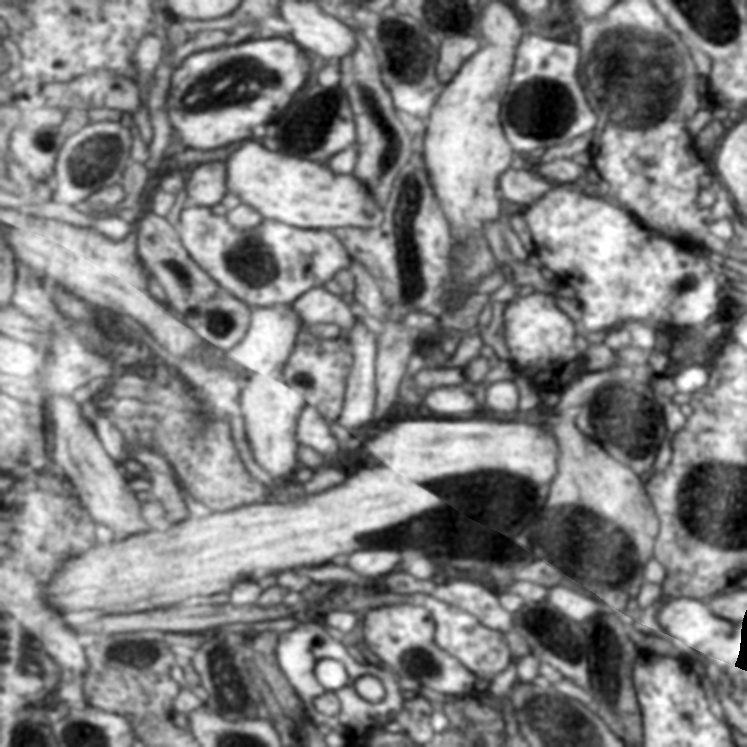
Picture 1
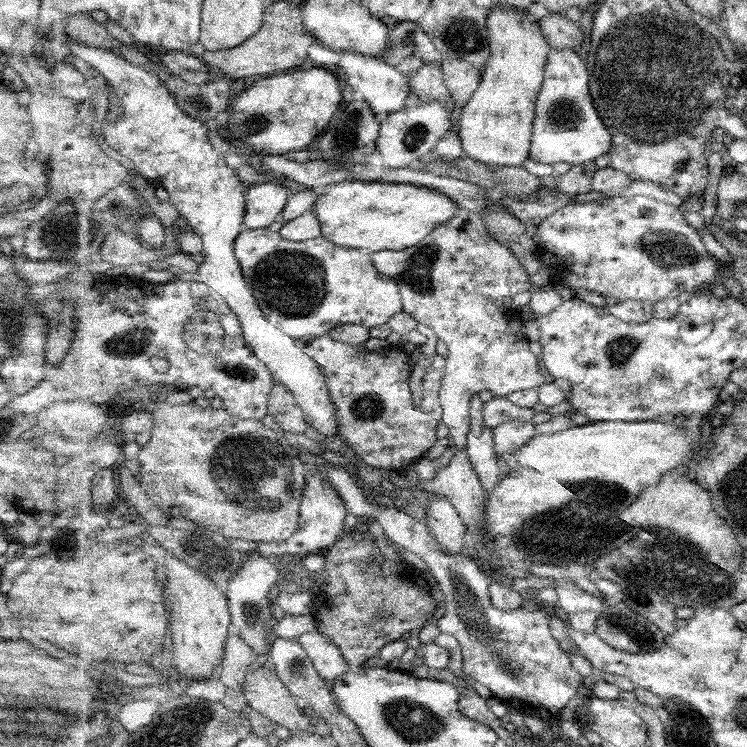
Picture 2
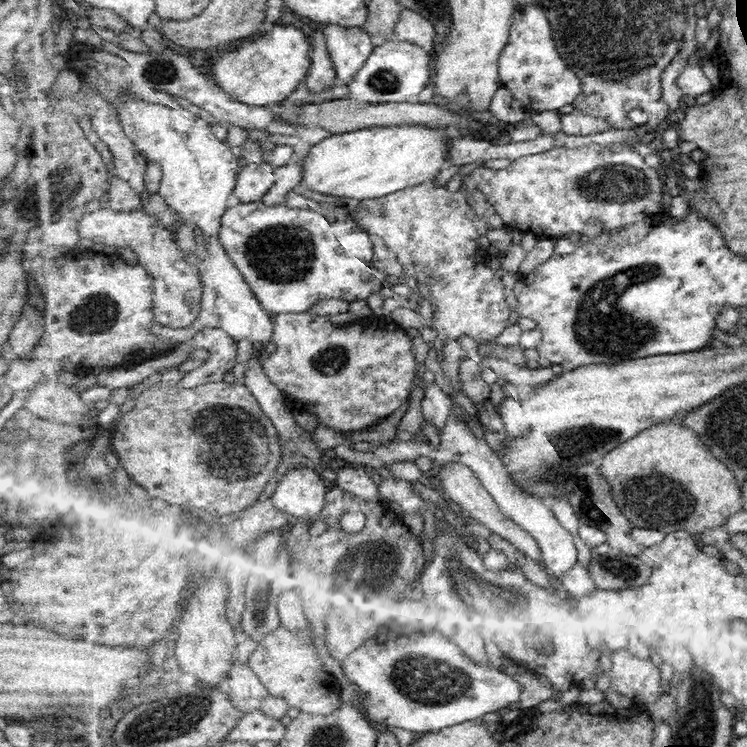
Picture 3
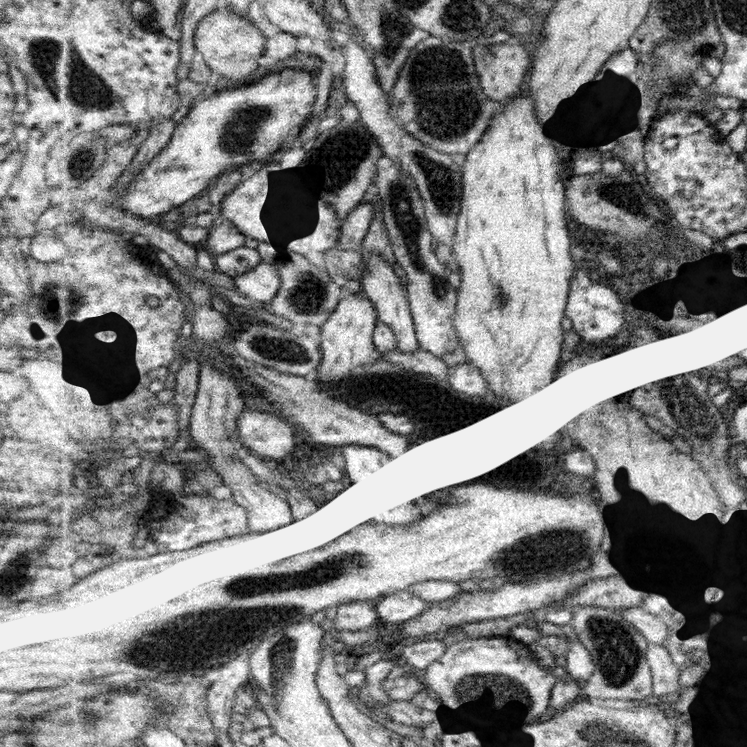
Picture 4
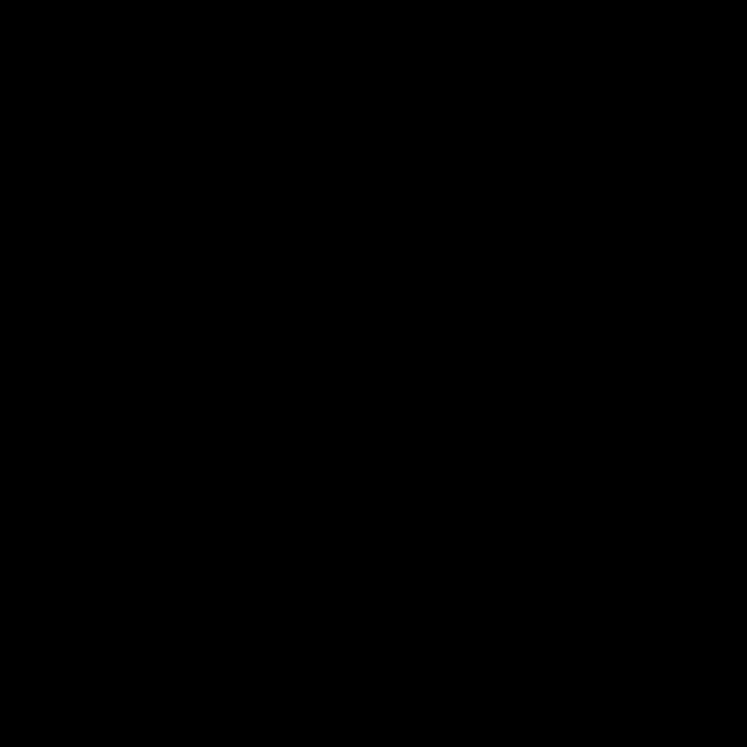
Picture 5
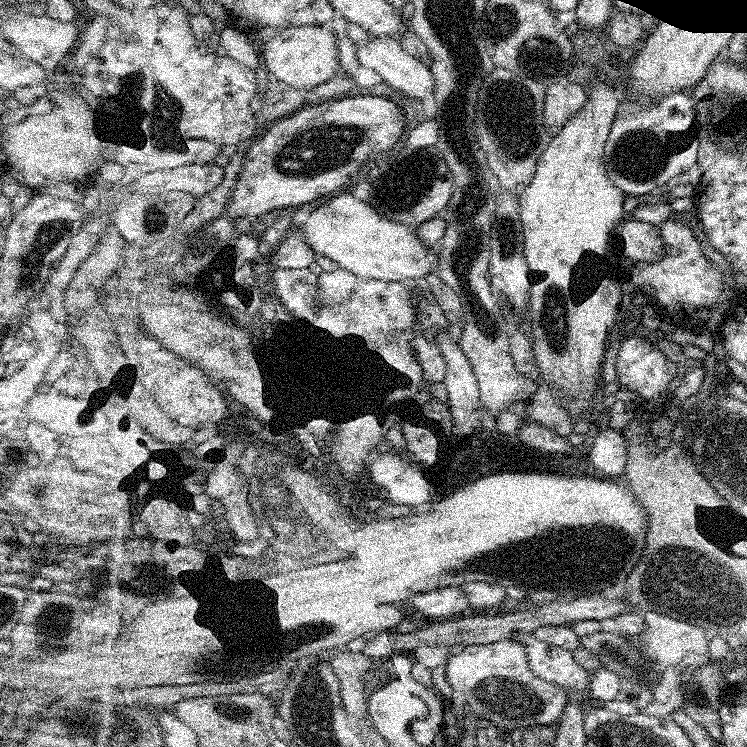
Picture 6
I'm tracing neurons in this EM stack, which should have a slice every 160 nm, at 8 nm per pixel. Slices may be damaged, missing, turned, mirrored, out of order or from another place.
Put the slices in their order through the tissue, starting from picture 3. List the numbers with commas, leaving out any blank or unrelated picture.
3, 2, 1, 6, 4

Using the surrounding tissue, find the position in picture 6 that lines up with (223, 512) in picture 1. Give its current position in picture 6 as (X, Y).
(311, 572)

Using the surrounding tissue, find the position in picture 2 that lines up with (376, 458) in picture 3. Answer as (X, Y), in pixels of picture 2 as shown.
(400, 500)

